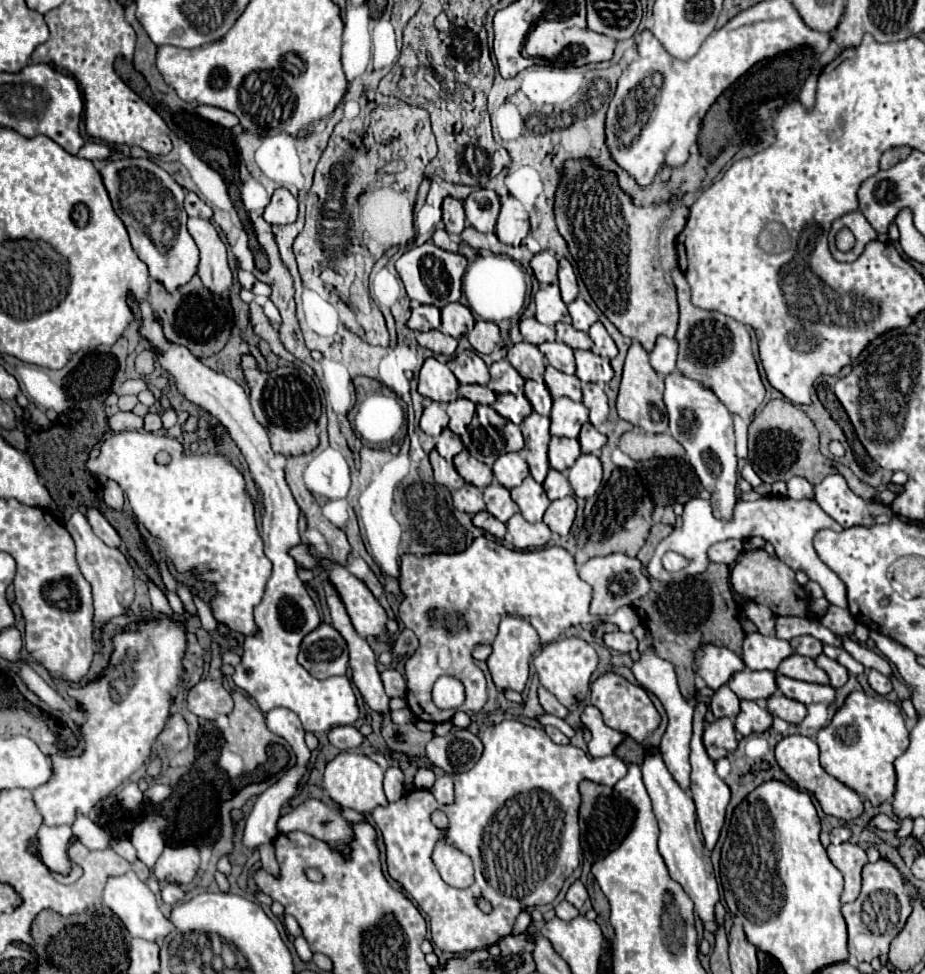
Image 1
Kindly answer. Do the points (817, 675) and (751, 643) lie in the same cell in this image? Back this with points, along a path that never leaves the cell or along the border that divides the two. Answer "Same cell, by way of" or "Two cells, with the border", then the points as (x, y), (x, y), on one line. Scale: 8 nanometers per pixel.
Two cells, with the border (776, 672), (779, 668), (779, 665), (781, 664), (781, 661), (784, 661), (787, 657), (790, 657), (794, 652)

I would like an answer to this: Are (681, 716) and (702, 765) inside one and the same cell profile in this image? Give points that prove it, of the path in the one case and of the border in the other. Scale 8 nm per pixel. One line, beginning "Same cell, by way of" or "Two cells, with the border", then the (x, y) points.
Two cells, with the border (689, 793), (691, 784), (690, 774), (692, 771), (692, 767), (690, 764), (690, 742), (692, 739), (692, 726), (695, 712), (695, 703)

